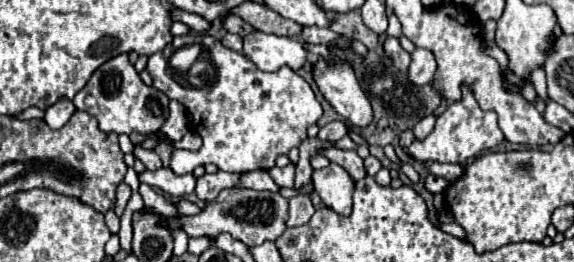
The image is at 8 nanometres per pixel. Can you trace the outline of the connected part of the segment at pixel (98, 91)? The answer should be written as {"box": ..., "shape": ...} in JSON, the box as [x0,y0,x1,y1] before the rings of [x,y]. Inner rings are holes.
{"box":[72,55,168,136],"shape":[[[118,55],[110,61],[106,61],[94,75],[88,79],[86,87],[76,93],[72,99],[76,109],[88,111],[94,115],[100,123],[102,131],[114,131],[114,133],[127,134],[140,133],[149,136],[160,131],[164,121],[168,119],[168,97],[162,95],[156,87],[144,85],[136,69],[130,65],[128,55]]]}

